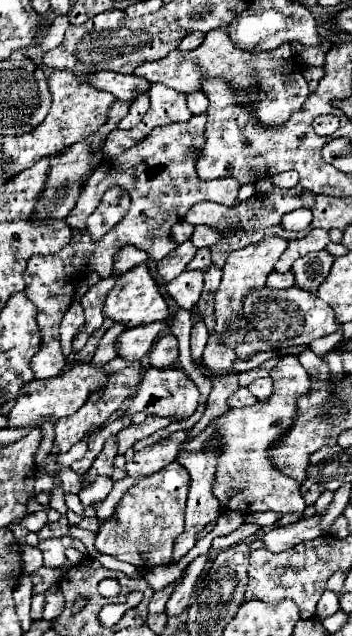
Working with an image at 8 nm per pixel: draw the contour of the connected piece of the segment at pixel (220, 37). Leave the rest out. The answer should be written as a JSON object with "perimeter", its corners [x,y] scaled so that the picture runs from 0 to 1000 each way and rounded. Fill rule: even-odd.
{"perimeter":[[[642,42],[614,46],[585,52],[574,71],[551,80],[489,80],[477,90],[432,96],[432,99],[403,99],[392,105],[392,118],[415,121],[432,131],[460,131],[494,143],[517,146],[545,146],[568,143],[574,131],[597,121],[625,121],[659,131],[659,140],[670,153],[699,153],[699,149],[727,149],[727,159],[699,159],[699,175],[744,197],[744,200],[801,200],[818,187],[824,178],[858,171],[869,162],[881,140],[875,127],[864,124],[864,105],[847,93],[835,90],[824,71],[784,74],[773,80],[750,83],[705,83],[676,77],[642,55]]]}

